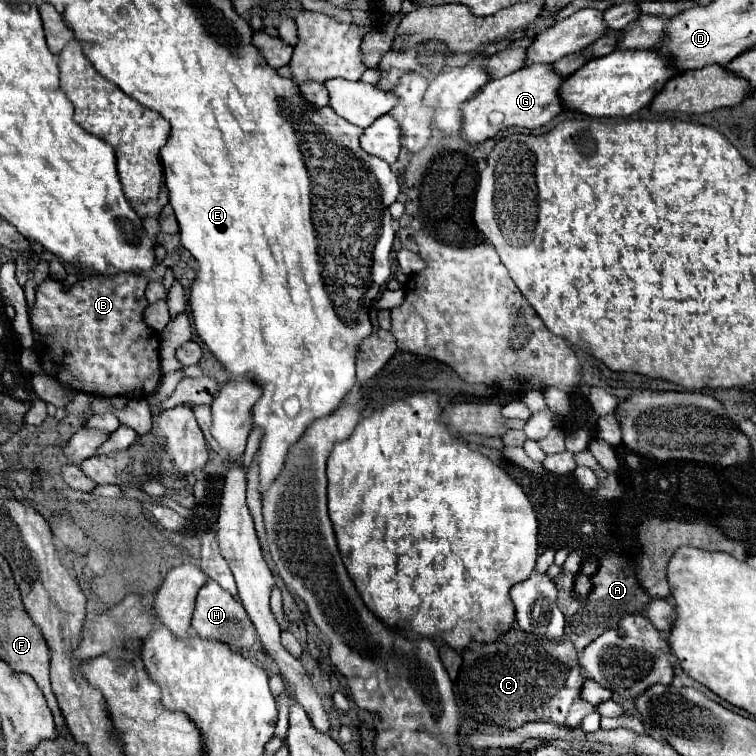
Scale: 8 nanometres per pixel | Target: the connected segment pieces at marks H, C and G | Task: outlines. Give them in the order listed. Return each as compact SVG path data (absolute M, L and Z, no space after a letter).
M208 580L196 598L196 610L192 618L192 628L204 636L204 638L216 638L226 642L234 650L248 650L256 642L256 630L252 626L252 620L246 616L246 610L242 608L242 602L234 598L228 590L224 590L218 582Z
M510 628L492 644L478 646L472 640L462 656L464 662L456 688L462 700L462 712L468 716L468 706L472 712L478 710L478 716L470 716L478 722L490 722L506 730L516 730L528 722L552 722L556 726L578 728L582 718L594 710L580 696L586 676L578 666L578 650L568 638L552 642L522 632L520 628Z
M530 64L504 78L490 80L490 84L486 84L482 90L474 94L474 98L462 104L464 112L462 138L478 144L484 142L486 138L494 138L500 130L506 130L510 126L522 126L522 128L544 126L564 110L560 98L560 88L564 80L566 76L562 78L562 74L558 74L552 68L552 64Z

